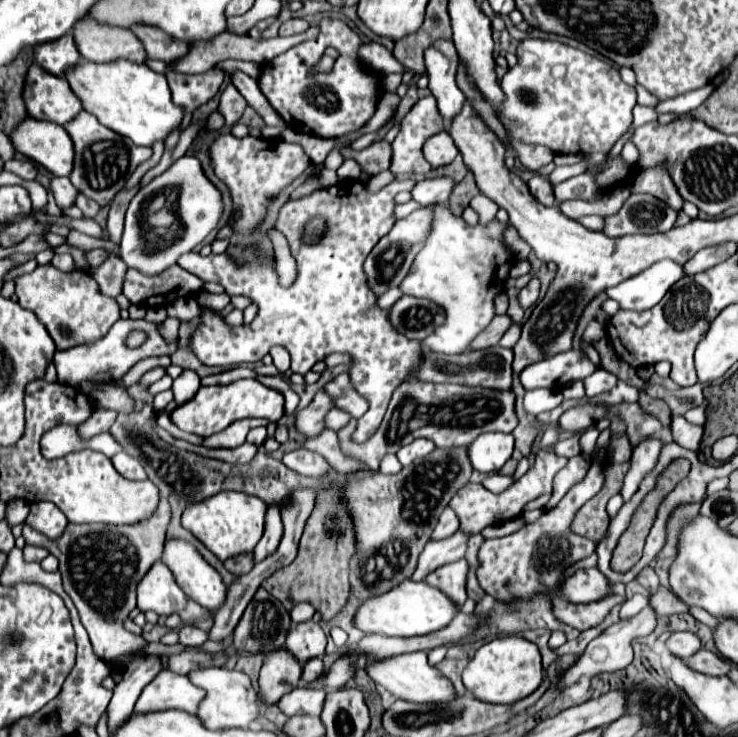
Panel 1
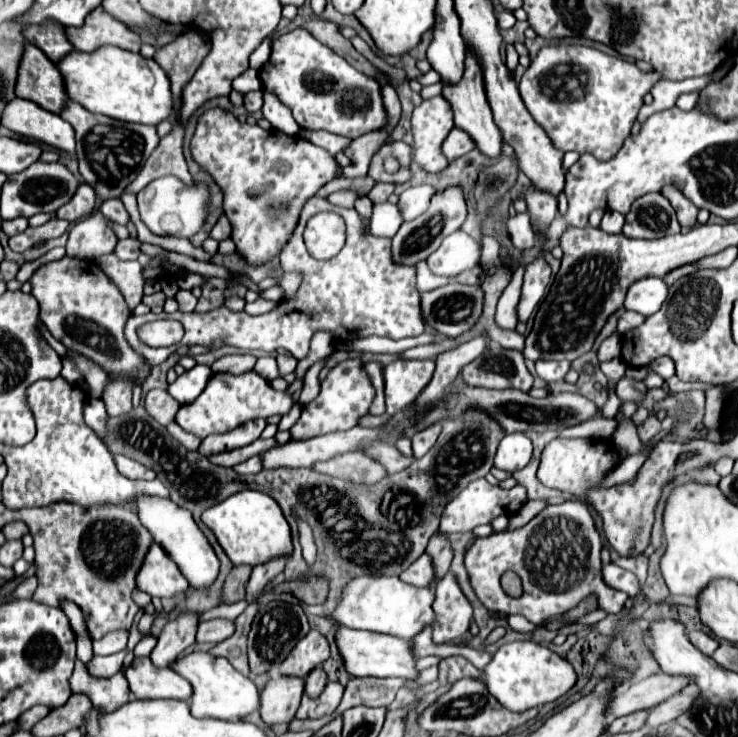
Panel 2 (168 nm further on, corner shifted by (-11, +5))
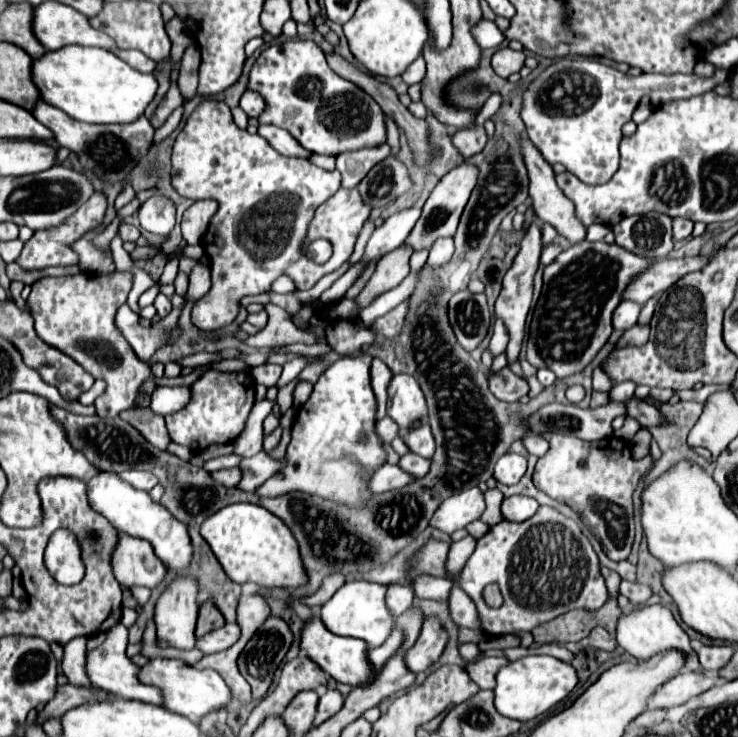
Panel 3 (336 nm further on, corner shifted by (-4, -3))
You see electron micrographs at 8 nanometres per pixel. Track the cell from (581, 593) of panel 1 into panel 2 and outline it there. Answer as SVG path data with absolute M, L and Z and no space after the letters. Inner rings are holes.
M603 564L603 580L609 588L627 592L631 598L635 598L635 594L641 590L635 574L627 572L615 564Z

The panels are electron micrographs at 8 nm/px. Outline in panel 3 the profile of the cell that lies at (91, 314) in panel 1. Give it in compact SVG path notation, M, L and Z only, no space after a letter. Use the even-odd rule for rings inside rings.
M130 272L42 278L32 284L32 292L26 300L36 334L46 344L74 358L94 378L106 380L106 392L94 402L100 418L116 418L120 412L132 408L138 388L152 376L150 366L136 358L132 346L114 324L116 312L126 302L130 288Z

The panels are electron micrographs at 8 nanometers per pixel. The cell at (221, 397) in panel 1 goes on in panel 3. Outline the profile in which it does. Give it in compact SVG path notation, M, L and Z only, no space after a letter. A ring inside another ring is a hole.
M206 370L196 382L192 382L190 402L182 410L164 416L164 422L172 442L190 448L192 454L200 454L212 444L232 442L242 432L254 402L254 388L248 382L246 372Z

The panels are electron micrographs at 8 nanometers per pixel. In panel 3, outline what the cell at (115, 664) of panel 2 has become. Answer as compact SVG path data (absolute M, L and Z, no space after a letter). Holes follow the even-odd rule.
M74 638L64 646L64 658L62 658L62 670L70 684L78 686L92 686L88 680L84 680L84 652L86 652L86 638Z

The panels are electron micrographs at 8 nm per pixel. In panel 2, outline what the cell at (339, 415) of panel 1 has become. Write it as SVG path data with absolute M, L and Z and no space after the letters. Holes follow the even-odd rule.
M365 414L365 416L359 418L359 424L361 424L363 428L375 428L375 426L381 426L383 422L387 422L387 418L391 418L391 416L387 416L387 414L383 414L383 416L371 416L371 414Z

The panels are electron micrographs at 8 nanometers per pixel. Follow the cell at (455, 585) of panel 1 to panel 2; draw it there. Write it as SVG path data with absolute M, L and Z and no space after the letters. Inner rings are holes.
M451 570L435 584L435 596L437 620L433 628L433 640L443 644L469 630L473 608Z

